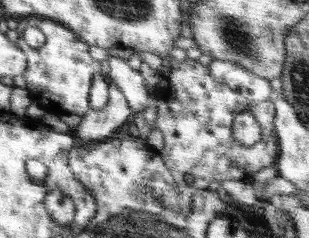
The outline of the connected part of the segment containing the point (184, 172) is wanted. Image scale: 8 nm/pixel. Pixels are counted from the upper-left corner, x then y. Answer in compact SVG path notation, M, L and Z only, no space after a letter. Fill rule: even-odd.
M164 57L157 73L155 126L164 136L164 148L158 154L170 170L176 188L172 190L173 186L160 175L148 178L146 186L164 208L188 216L192 212L192 198L196 191L212 189L223 180L249 180L256 172L274 166L279 144L274 130L275 104L271 100L248 101L240 92L214 80L208 65L189 58L178 61ZM246 110L252 112L262 130L260 141L252 146L244 146L232 137L234 118ZM186 176L194 178L194 183L186 182Z

